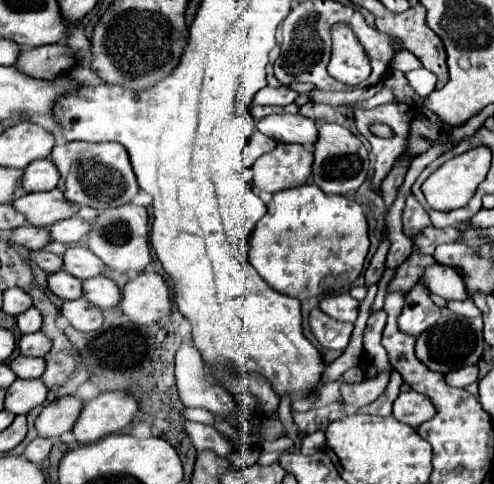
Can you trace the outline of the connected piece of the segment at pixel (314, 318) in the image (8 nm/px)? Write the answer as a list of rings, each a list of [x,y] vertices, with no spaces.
[[[314,308],[310,312],[310,328],[322,346],[332,350],[344,350],[350,344],[354,324],[338,322],[324,314],[320,308]]]

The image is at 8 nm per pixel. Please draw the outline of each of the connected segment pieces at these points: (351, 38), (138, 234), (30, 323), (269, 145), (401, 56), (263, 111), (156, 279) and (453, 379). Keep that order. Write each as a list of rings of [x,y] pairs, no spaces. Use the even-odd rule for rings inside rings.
[[[346,24],[332,28],[332,60],[327,70],[335,80],[351,86],[365,81],[371,73],[369,57]]]
[[[124,204],[118,208],[102,210],[94,220],[92,230],[88,234],[88,248],[112,270],[118,272],[144,272],[144,268],[152,262],[150,244],[148,244],[148,212],[146,208]]]
[[[32,306],[26,312],[22,312],[18,316],[18,328],[22,334],[30,334],[30,332],[38,332],[42,328],[42,314]]]
[[[256,130],[256,132],[252,134],[252,138],[248,140],[246,148],[244,148],[244,158],[250,160],[250,162],[254,162],[258,156],[270,152],[274,146],[276,146],[276,142],[274,142],[272,138],[268,138],[268,136],[264,136],[262,132]]]
[[[402,50],[402,52],[398,52],[398,54],[392,58],[392,68],[402,70],[402,72],[410,72],[410,70],[422,68],[422,62],[420,62],[414,54]]]
[[[252,106],[250,114],[254,116],[254,120],[260,120],[262,116],[268,116],[268,114],[282,114],[286,112],[286,108],[274,108],[274,106]]]
[[[158,272],[138,274],[124,286],[120,308],[136,324],[154,324],[172,312],[166,280]]]
[[[464,366],[460,370],[452,370],[446,374],[446,384],[448,386],[456,386],[456,388],[464,388],[468,384],[472,384],[478,378],[478,366]]]

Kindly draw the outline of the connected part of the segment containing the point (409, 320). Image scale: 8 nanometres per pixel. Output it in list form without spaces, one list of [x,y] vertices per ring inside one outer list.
[[[414,286],[406,294],[406,304],[398,316],[398,328],[408,336],[418,336],[440,318],[440,308],[430,300],[422,286]]]

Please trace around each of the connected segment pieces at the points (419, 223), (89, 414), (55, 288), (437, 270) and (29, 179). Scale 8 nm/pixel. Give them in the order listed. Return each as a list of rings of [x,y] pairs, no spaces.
[[[410,194],[406,198],[406,208],[402,214],[402,222],[404,222],[404,234],[406,236],[416,236],[422,228],[430,226],[430,218],[426,214],[426,210],[416,202],[416,198]]]
[[[104,392],[88,400],[74,424],[74,436],[80,444],[96,442],[108,434],[122,432],[138,412],[138,402],[126,392]]]
[[[56,272],[48,276],[48,288],[62,300],[74,300],[82,296],[82,282],[68,272]]]
[[[440,264],[428,266],[424,274],[420,276],[418,284],[428,288],[432,294],[442,296],[444,300],[464,300],[466,298],[466,288],[458,272],[454,272],[454,268],[446,268]]]
[[[50,158],[44,160],[34,160],[22,176],[22,186],[26,192],[44,192],[44,190],[54,190],[60,180],[60,172],[54,166]]]

